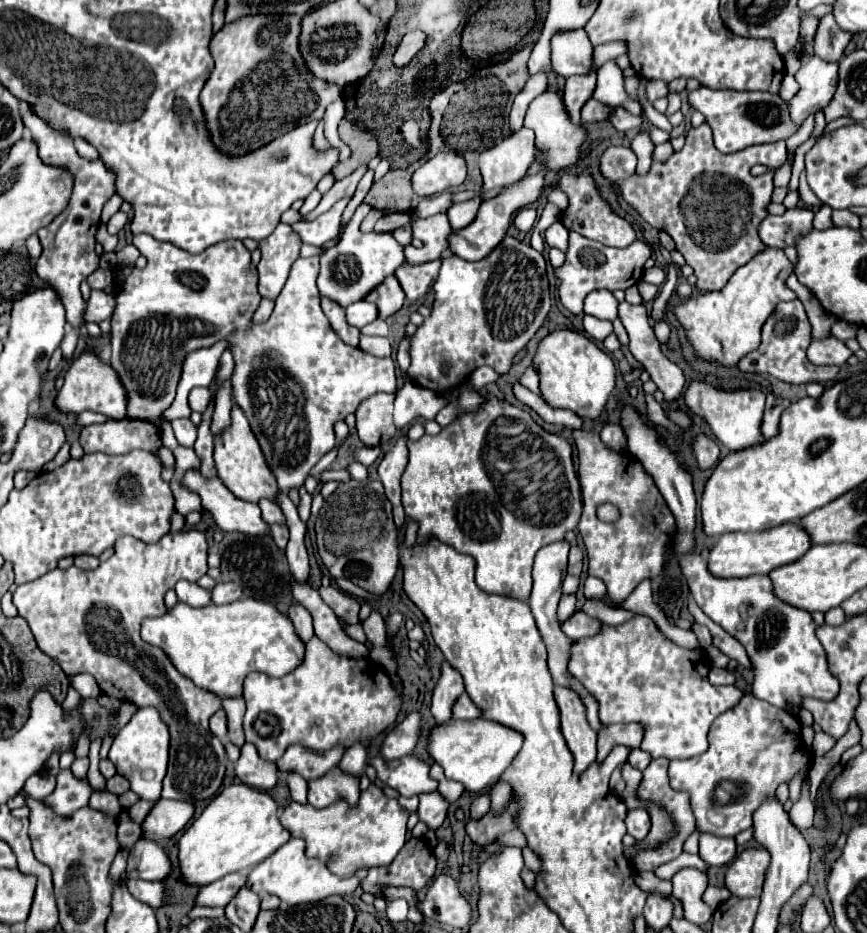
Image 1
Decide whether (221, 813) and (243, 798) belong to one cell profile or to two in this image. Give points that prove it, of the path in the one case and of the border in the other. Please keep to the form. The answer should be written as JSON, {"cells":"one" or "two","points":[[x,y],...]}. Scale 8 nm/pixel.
{"cells":"one","points":[[239,808]]}

